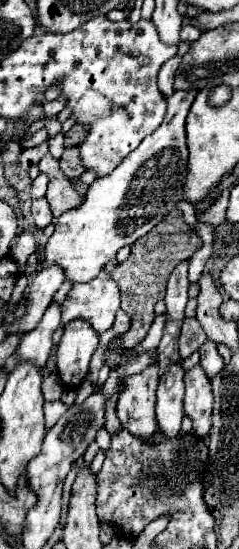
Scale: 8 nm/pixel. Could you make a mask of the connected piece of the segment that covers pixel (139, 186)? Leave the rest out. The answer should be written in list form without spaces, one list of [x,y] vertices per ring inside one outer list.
[[[177,90],[167,98],[167,116],[163,124],[141,142],[133,154],[121,160],[117,170],[95,178],[83,206],[59,216],[55,234],[49,238],[41,266],[57,264],[71,282],[89,282],[103,266],[117,256],[123,246],[131,246],[159,224],[179,200],[187,174],[185,118],[197,90]]]

